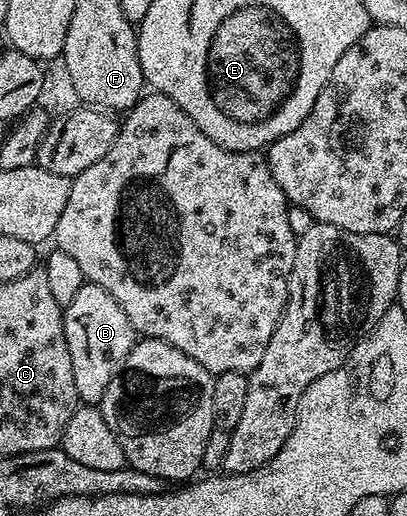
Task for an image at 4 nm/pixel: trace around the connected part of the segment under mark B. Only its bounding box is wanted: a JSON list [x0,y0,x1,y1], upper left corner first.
[63,281,138,405]

